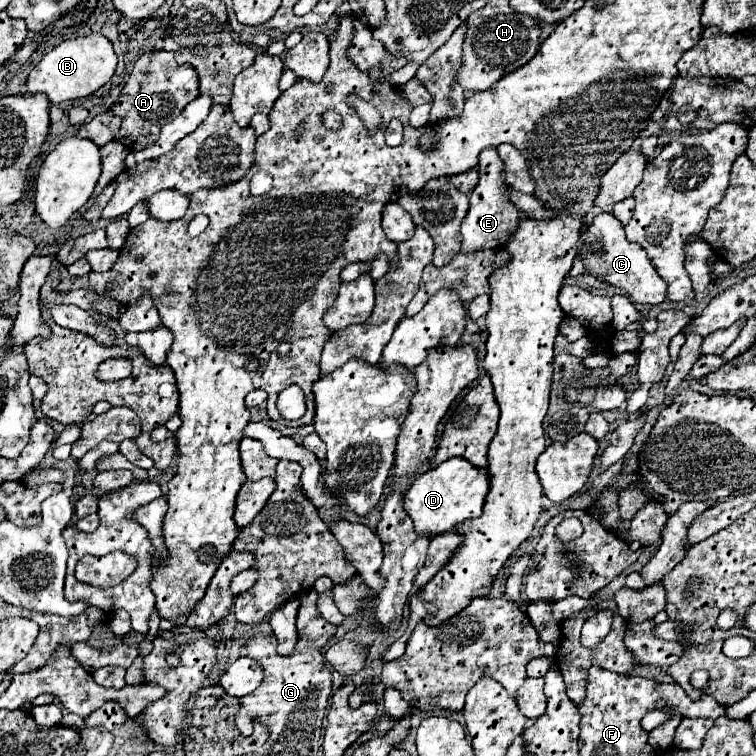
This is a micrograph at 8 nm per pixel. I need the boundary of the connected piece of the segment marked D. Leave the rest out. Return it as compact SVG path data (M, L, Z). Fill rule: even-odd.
M449 458L427 472L423 472L405 494L405 510L415 524L415 532L437 536L441 532L451 530L455 524L481 516L483 502L489 494L489 472L485 468L477 468L469 464L465 458Z

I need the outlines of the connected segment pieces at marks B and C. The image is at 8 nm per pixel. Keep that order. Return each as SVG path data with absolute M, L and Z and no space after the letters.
M91 34L83 38L65 40L59 46L55 46L49 54L45 54L43 60L31 70L27 80L27 92L47 94L51 104L85 98L111 80L115 66L117 66L117 56L113 52L113 44L105 36Z
M599 212L591 224L587 224L585 232L581 232L577 242L577 258L583 262L585 272L603 278L607 284L621 288L625 294L631 296L637 304L651 304L657 306L665 300L665 280L659 276L657 268L651 264L645 248L633 244L625 238L623 224L611 212Z

